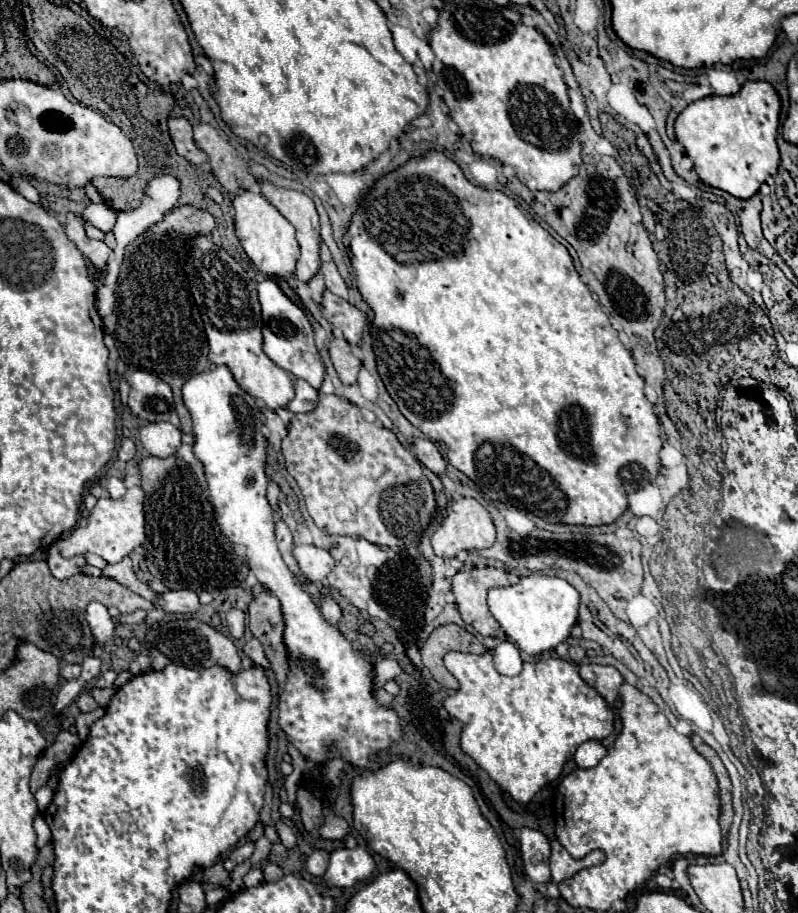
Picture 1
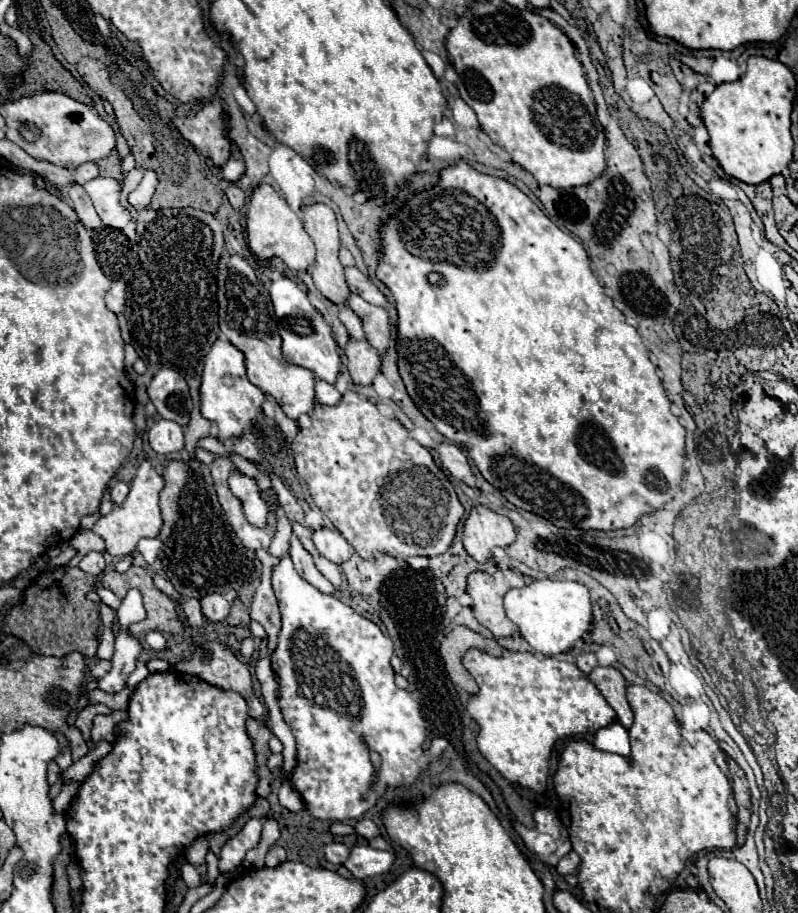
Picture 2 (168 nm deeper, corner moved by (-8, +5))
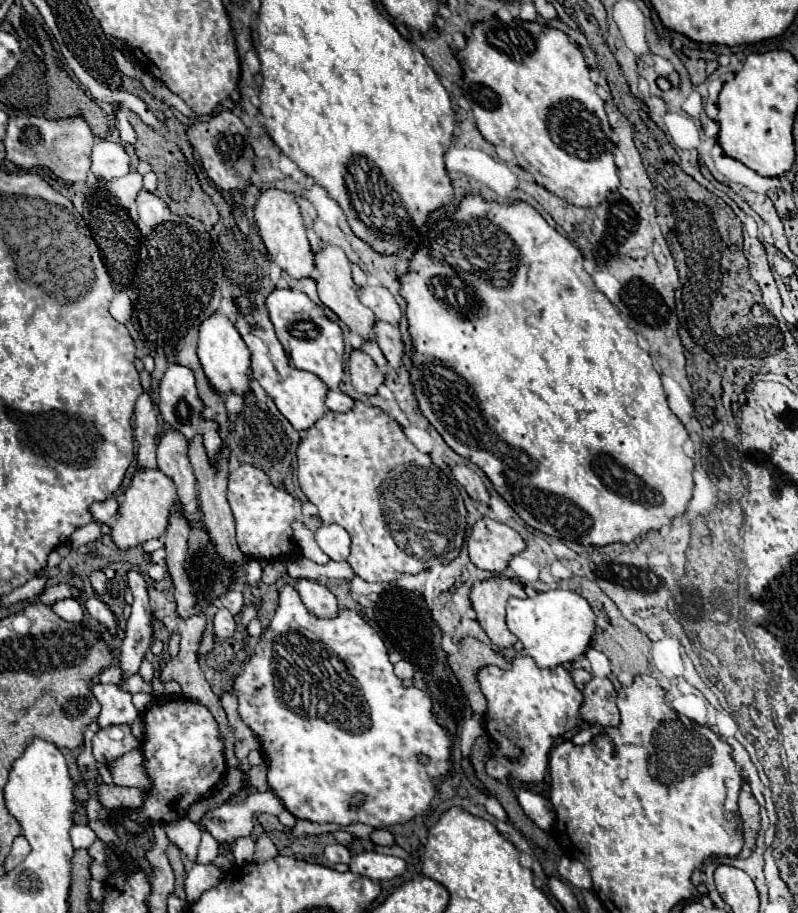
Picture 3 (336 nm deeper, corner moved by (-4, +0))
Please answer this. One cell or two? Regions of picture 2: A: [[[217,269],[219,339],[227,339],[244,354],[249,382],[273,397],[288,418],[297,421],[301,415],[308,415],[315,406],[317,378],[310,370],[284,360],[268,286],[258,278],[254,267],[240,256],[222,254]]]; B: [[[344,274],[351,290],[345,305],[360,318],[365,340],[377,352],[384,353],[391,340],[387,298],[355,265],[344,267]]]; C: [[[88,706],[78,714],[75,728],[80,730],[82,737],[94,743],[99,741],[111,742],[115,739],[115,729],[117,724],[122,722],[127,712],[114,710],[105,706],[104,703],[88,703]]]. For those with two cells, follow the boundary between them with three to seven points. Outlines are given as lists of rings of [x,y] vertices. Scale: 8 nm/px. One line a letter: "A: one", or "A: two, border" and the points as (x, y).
A: one
B: two, border (351, 293), (357, 293), (368, 302), (385, 308)
C: two, border (112, 712), (100, 713), (92, 720), (91, 738)

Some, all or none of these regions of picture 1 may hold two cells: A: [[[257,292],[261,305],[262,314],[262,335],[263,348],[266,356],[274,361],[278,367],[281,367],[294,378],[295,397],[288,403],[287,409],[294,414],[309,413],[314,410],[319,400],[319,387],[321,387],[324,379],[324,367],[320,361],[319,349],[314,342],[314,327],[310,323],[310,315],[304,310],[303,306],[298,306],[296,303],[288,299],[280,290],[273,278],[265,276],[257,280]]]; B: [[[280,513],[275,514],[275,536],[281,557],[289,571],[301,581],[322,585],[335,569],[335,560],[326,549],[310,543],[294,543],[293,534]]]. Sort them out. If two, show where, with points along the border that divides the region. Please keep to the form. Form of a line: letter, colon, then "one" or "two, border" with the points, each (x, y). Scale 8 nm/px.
A: two, border (294, 379), (299, 377), (318, 389)
B: two, border (296, 543), (292, 548), (292, 553), (298, 569), (305, 580)

